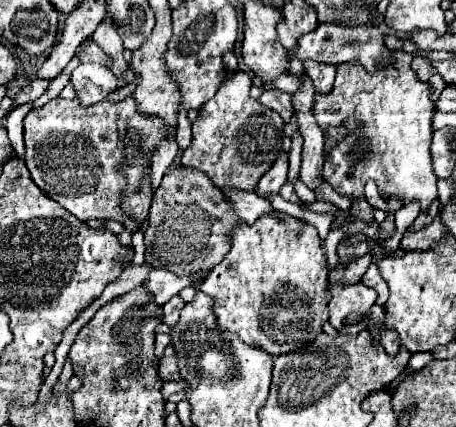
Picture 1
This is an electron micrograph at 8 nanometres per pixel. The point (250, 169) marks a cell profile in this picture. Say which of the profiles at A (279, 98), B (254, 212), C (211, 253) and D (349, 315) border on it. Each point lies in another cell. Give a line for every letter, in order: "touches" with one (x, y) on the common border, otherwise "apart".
A: touches (271, 109)
B: touches (239, 190)
C: touches (205, 174)
D: apart

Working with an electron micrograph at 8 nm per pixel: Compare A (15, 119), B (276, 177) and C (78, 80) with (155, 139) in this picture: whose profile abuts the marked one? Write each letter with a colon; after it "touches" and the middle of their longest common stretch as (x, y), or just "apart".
A: touches (23, 133)
B: apart
C: touches (88, 106)

